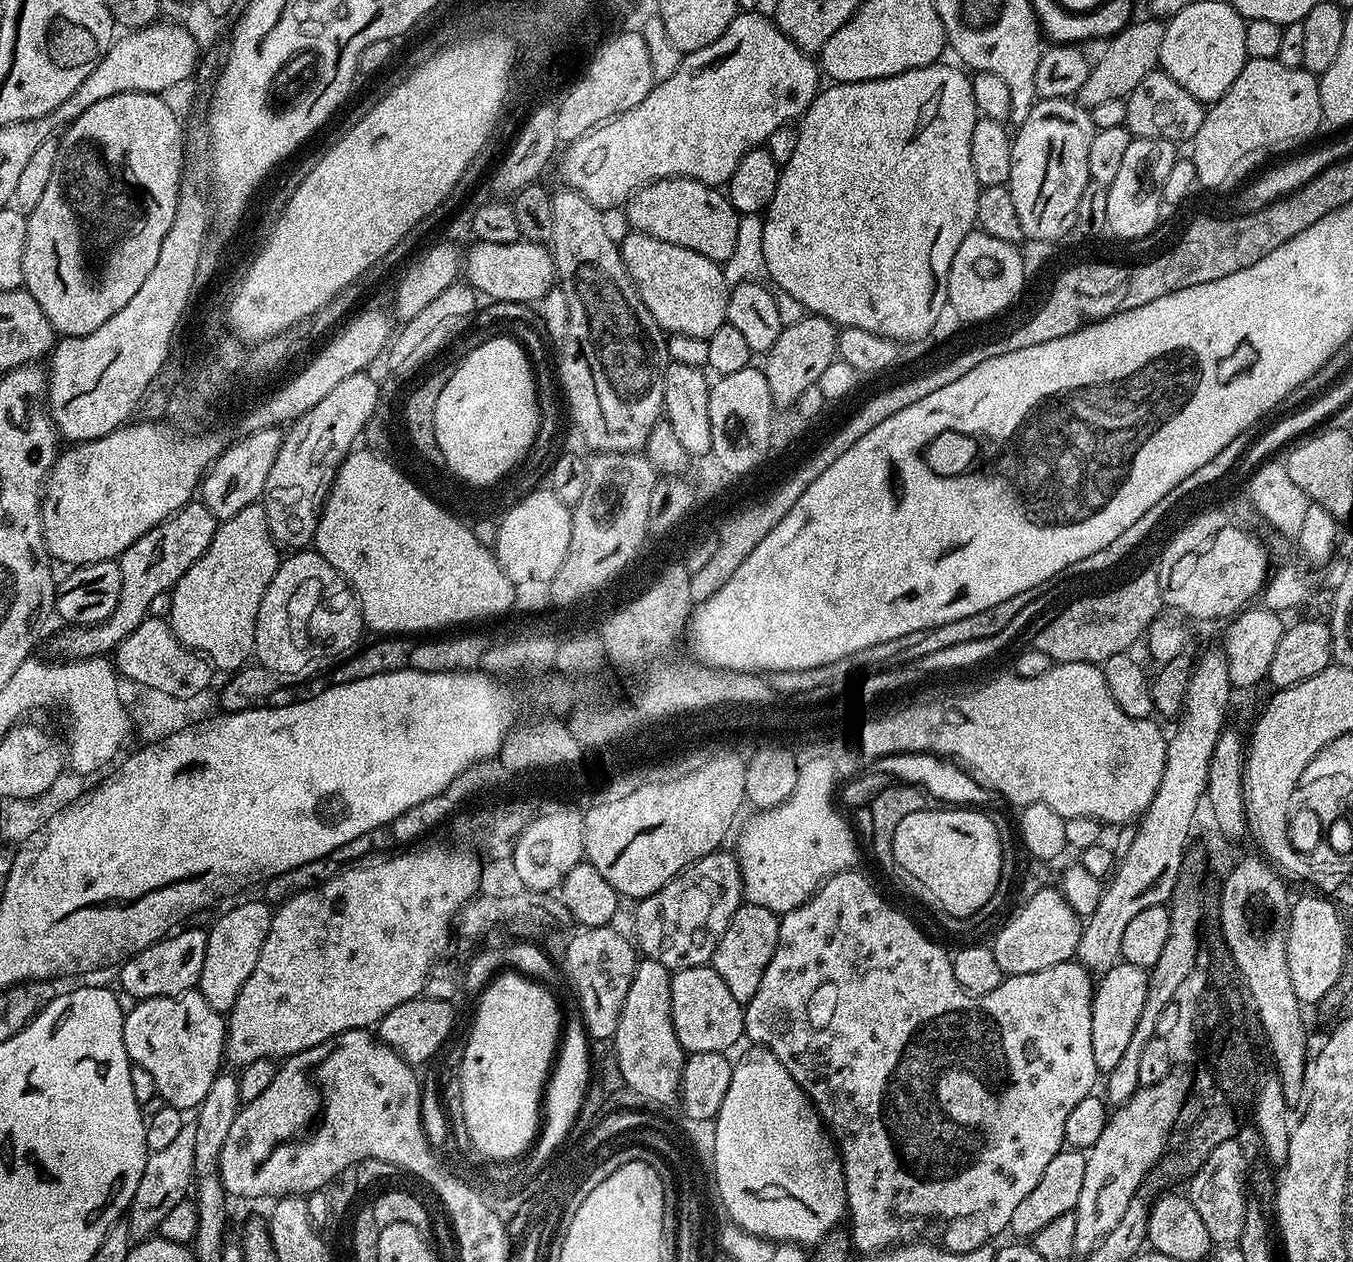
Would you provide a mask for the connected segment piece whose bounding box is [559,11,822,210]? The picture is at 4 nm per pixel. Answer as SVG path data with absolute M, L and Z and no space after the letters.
M759 11L740 12L732 19L730 26L722 34L722 38L710 42L710 46L702 46L702 50L687 53L680 63L671 69L668 78L653 83L650 94L646 94L646 98L642 98L642 102L638 102L638 106L630 106L630 110L618 114L613 120L606 120L603 124L596 125L592 131L585 132L583 136L571 141L565 147L568 149L565 150L564 157L562 157L563 152L559 157L559 160L561 159L560 172L564 175L563 183L573 192L581 192L594 207L601 210L609 210L608 208L618 206L620 208L626 205L637 191L656 180L688 177L708 185L727 185L729 178L734 174L734 170L738 170L738 162L742 162L745 154L752 148L761 147L767 142L770 134L774 134L776 128L785 127L789 122L799 121L805 110L812 105L816 93L821 91L822 88L822 83L820 84L822 73L817 61L809 53L803 52L790 38L786 38L786 34L782 34L782 30L778 30L769 17L767 20L766 17L760 15Z

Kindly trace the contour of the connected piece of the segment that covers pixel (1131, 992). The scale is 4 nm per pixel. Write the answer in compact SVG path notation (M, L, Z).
M1118 963L1099 977L1092 993L1090 1018L1090 1046L1094 1049L1094 1066L1097 1073L1106 1074L1122 1058L1122 1053L1134 1035L1134 1026L1144 1009L1148 993L1149 973L1133 964Z

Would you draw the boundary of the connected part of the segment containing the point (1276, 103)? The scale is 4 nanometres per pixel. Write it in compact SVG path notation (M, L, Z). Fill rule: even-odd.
M1277 59L1249 60L1230 90L1205 111L1201 128L1190 141L1199 187L1235 189L1261 167L1260 160L1272 158L1272 148L1295 146L1296 140L1311 141L1323 120L1322 84L1313 73L1282 66Z

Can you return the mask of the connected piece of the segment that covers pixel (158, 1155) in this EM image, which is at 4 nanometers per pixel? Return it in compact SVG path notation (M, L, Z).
M186 1122L182 1131L157 1152L149 1152L146 1170L142 1170L142 1179L138 1181L138 1190L134 1190L134 1198L128 1204L126 1219L128 1230L133 1238L148 1238L159 1233L162 1218L178 1206L189 1195L194 1184L194 1132L195 1123Z

